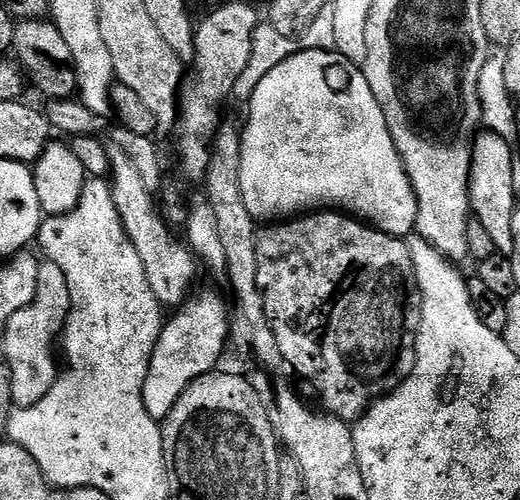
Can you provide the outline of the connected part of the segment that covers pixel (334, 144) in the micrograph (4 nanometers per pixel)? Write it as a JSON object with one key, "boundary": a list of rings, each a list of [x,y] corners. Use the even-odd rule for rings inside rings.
{"boundary":[[[330,49],[317,51],[299,50],[295,55],[280,62],[270,73],[256,85],[256,93],[248,104],[250,120],[242,131],[242,164],[240,165],[240,193],[244,197],[244,205],[248,205],[248,213],[256,221],[286,221],[291,217],[301,217],[307,213],[318,213],[323,209],[345,213],[377,231],[383,231],[389,235],[406,237],[417,228],[418,225],[418,198],[412,189],[412,181],[402,164],[400,153],[392,141],[392,133],[388,133],[388,125],[384,121],[384,113],[372,93],[372,89],[366,80],[366,74],[361,66],[351,63],[349,59]]]}

